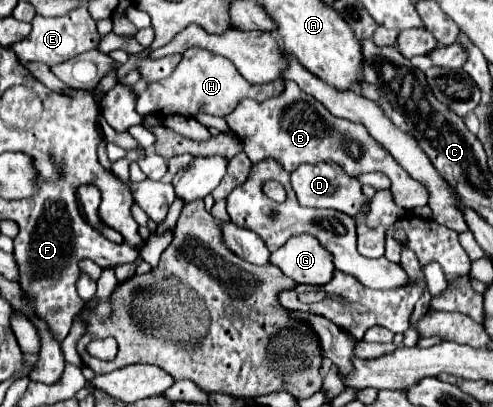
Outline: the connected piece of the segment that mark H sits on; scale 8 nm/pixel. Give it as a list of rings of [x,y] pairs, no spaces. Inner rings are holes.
[[[194,47],[194,49],[188,49],[182,53],[182,61],[170,77],[166,77],[160,83],[148,85],[146,91],[140,93],[136,111],[140,115],[160,115],[160,117],[164,117],[164,115],[196,117],[198,113],[226,117],[228,113],[232,113],[232,109],[236,109],[236,105],[242,99],[250,97],[256,101],[264,101],[264,99],[280,95],[282,89],[284,89],[282,79],[264,83],[264,85],[250,85],[238,73],[238,69],[232,65],[232,61],[228,61],[226,57],[220,57],[220,55],[212,55],[210,51]]]

